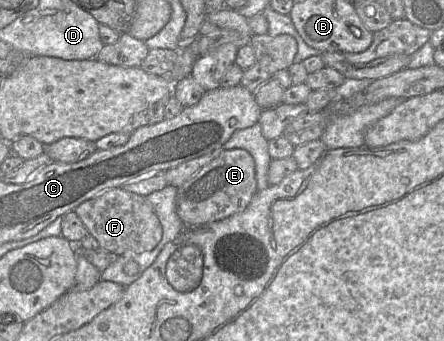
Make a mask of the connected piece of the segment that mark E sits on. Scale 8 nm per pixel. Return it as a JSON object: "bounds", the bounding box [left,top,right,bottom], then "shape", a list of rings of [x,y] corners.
{"bounds":[176,149,258,228],"shape":[[[245,149],[223,150],[177,189],[176,210],[184,228],[225,219],[244,210],[258,191],[254,159]]]}

